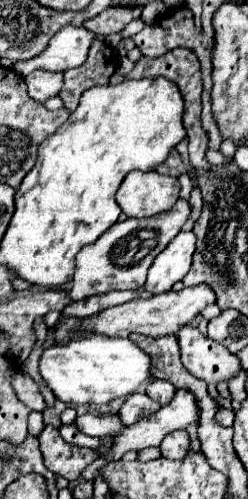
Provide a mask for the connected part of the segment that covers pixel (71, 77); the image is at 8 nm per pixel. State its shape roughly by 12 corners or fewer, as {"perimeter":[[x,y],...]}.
{"perimeter":[[96,39],[84,65],[64,71],[60,97],[74,111],[80,95],[106,85],[116,51]]}

